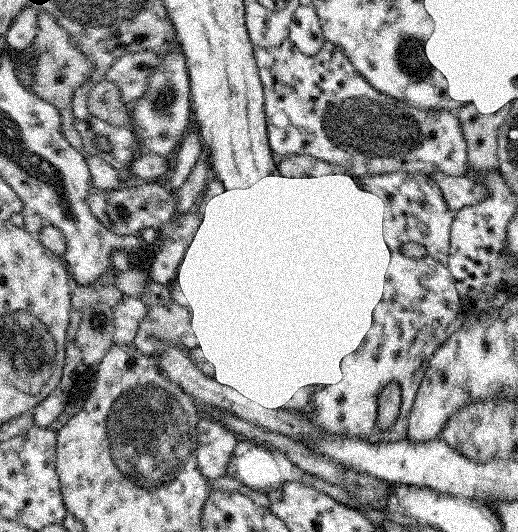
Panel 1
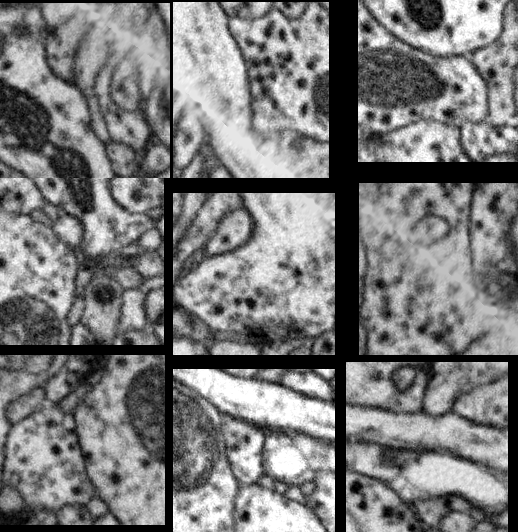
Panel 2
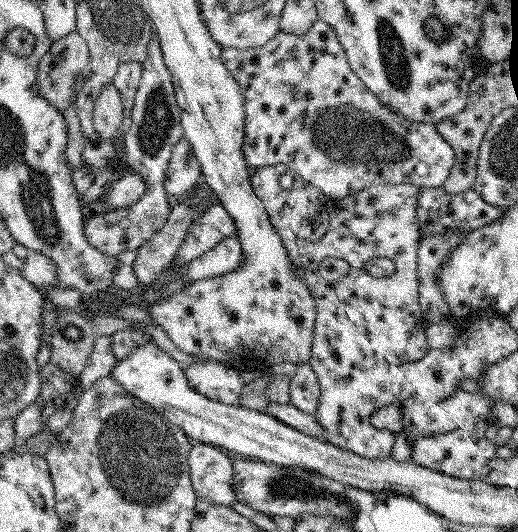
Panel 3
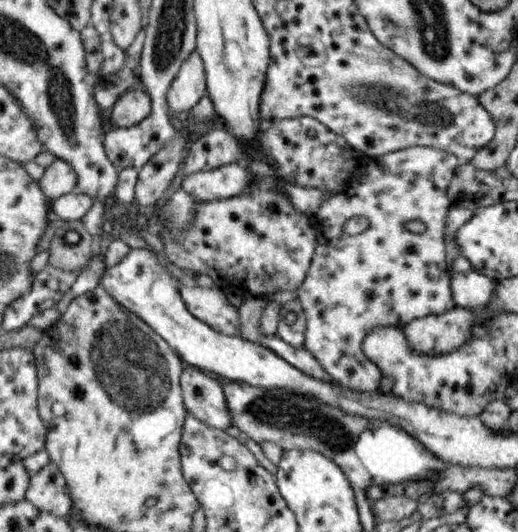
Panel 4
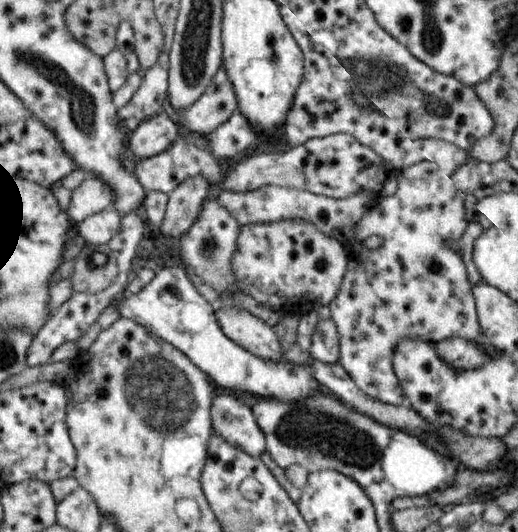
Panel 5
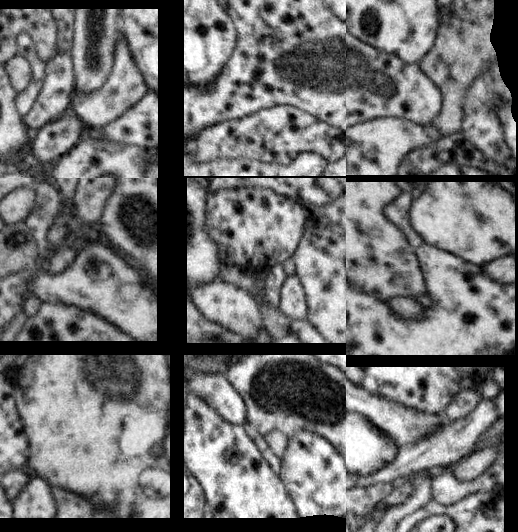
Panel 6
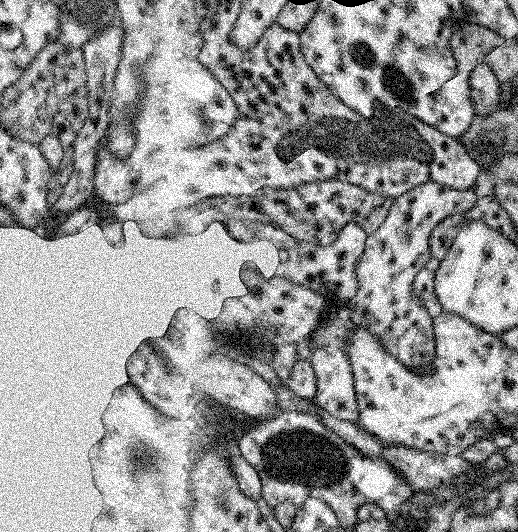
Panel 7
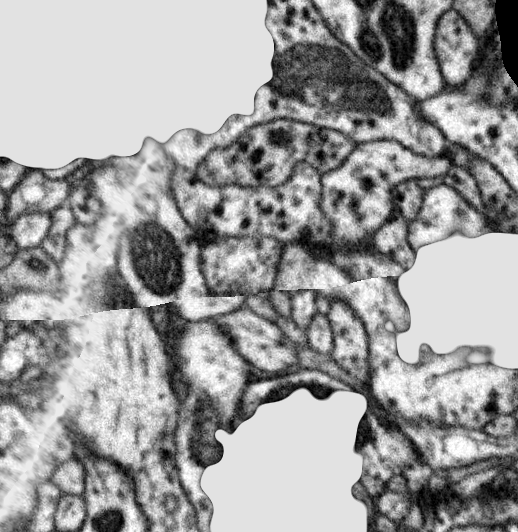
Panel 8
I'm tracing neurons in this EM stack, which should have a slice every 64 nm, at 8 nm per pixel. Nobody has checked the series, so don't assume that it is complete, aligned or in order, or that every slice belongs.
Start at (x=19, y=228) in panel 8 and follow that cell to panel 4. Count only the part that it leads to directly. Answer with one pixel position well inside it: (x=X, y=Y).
(x=75, y=207)

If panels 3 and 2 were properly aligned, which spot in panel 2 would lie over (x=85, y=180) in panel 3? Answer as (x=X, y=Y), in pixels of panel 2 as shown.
(x=114, y=152)

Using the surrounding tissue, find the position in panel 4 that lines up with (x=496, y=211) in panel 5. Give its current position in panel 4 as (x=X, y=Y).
(x=494, y=216)

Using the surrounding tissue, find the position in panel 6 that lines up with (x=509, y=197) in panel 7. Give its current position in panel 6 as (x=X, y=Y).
(x=474, y=133)

